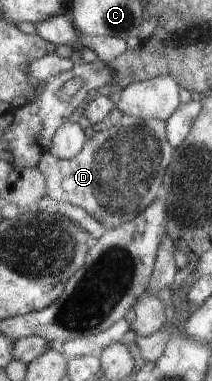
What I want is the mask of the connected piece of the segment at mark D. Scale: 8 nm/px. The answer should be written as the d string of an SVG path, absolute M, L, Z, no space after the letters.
M122 114L115 125L93 132L91 137L85 140L81 149L70 159L60 159L49 152L43 152L34 166L44 177L44 195L55 201L65 201L69 203L68 205L79 205L77 207L81 207L107 231L111 227L117 227L135 219L155 197L159 196L162 177L165 168L169 165L169 160L172 159L172 153L173 148L165 139L164 120L135 119L130 115Z

